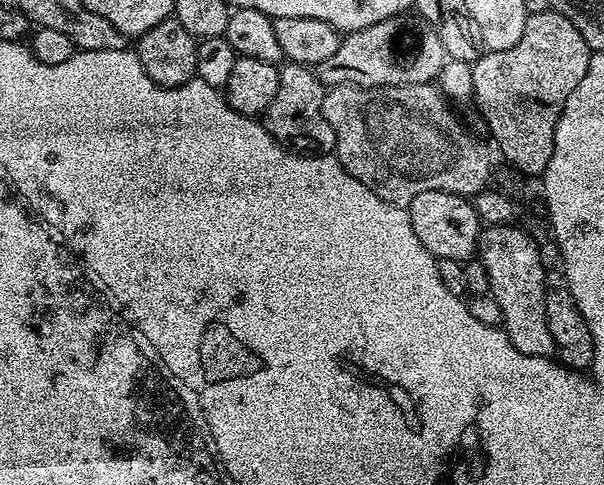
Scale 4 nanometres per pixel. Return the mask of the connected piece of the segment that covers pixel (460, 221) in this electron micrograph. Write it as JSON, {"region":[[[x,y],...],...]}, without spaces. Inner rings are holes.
{"region":[[[431,190],[414,196],[406,209],[414,236],[418,236],[422,248],[426,248],[426,252],[430,252],[433,258],[464,264],[477,253],[482,223],[476,214],[475,205],[469,199],[461,198],[458,194]]]}

